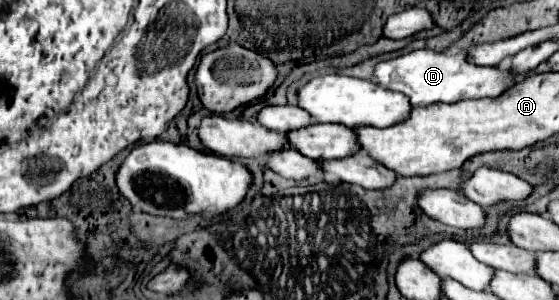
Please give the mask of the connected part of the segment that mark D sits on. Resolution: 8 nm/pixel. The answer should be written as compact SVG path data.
M414 50L410 54L398 56L394 60L378 62L374 68L374 82L386 90L392 92L402 92L408 96L412 106L428 106L428 104L438 104L438 102L460 102L460 100L470 100L470 98L494 98L502 94L513 83L514 76L506 70L500 68L482 68L482 66L472 66L466 62L464 54L454 54L446 56L434 50Z

